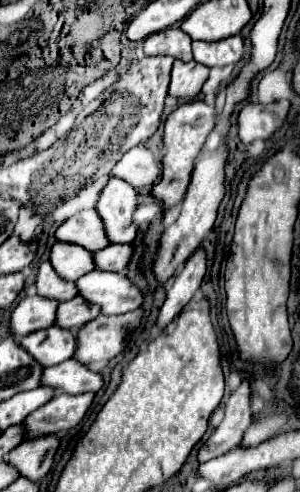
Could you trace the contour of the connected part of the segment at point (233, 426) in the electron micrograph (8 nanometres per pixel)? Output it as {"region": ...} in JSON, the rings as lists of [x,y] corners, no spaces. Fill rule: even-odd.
{"region":[[[243,381],[237,387],[237,391],[231,393],[227,407],[225,407],[225,419],[221,421],[221,425],[213,431],[213,435],[203,443],[203,447],[197,453],[199,463],[215,459],[239,445],[243,431],[253,421],[253,413],[249,409],[249,395],[251,395],[251,389],[247,381]]]}

